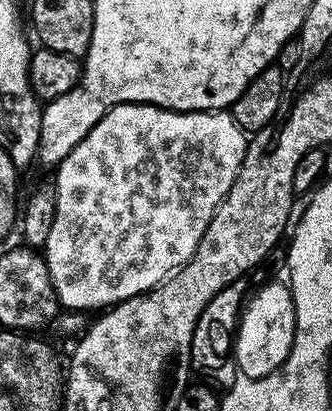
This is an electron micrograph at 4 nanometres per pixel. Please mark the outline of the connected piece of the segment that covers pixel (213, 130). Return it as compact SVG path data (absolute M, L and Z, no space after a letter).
M127 104L109 109L83 141L63 161L57 162L58 189L52 225L174 225L174 245L164 247L156 237L152 263L146 265L146 269L136 269L134 275L126 275L126 283L120 283L114 291L90 291L84 297L84 291L70 293L74 287L66 285L68 281L55 283L59 306L66 311L102 311L157 289L163 281L187 265L198 250L208 223L212 223L220 203L238 177L247 144L247 134L226 111L178 113L155 105Z

